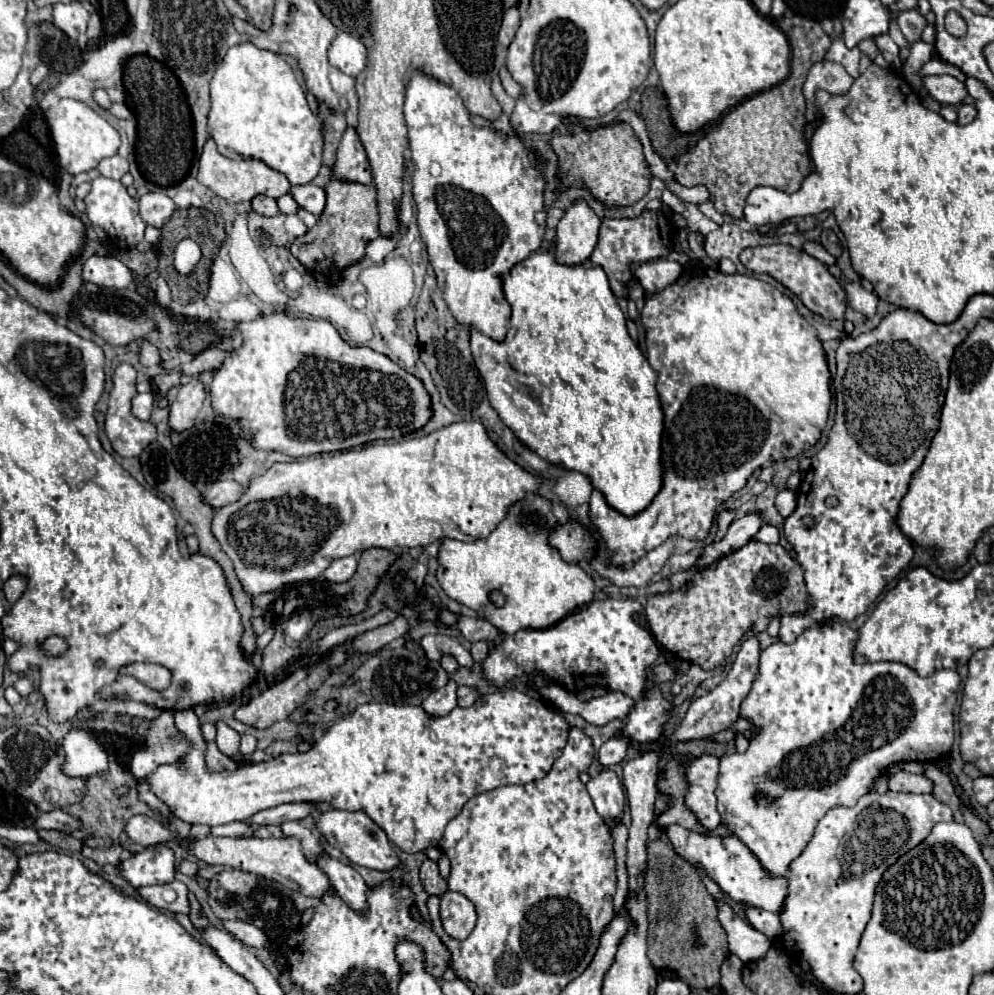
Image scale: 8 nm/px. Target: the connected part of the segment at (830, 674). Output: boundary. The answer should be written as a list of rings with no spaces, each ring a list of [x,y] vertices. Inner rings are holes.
[[[840,622],[824,624],[824,626],[814,626],[808,628],[804,634],[800,634],[792,644],[784,644],[782,640],[776,640],[770,644],[766,650],[760,654],[760,672],[758,678],[752,684],[752,690],[740,704],[740,718],[748,720],[752,728],[756,730],[754,738],[750,738],[750,746],[746,752],[732,752],[724,754],[720,758],[720,772],[718,772],[718,788],[716,788],[716,798],[718,798],[718,812],[722,816],[722,822],[726,828],[730,828],[732,834],[736,834],[746,848],[758,858],[762,868],[772,874],[772,876],[784,876],[790,862],[800,856],[800,852],[806,848],[810,842],[814,828],[818,820],[836,806],[854,806],[858,798],[868,794],[872,790],[874,780],[894,762],[908,762],[908,760],[918,760],[918,762],[928,762],[940,758],[946,750],[952,746],[952,702],[956,702],[956,692],[960,686],[960,676],[956,670],[940,670],[928,678],[920,678],[912,668],[898,664],[898,662],[866,662],[866,664],[856,664],[852,662],[852,630],[850,626],[844,626]]]

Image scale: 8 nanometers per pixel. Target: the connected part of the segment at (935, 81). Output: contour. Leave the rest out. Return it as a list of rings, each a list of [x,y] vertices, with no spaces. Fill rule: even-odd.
[[[926,76],[924,86],[940,104],[960,104],[968,96],[966,84],[954,76]]]

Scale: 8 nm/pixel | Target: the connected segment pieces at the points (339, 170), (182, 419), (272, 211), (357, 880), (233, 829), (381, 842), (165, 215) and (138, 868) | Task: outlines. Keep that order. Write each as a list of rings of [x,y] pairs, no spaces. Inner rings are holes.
[[[346,128],[338,146],[338,160],[334,164],[336,176],[342,180],[354,180],[362,184],[372,184],[372,172],[368,164],[366,150],[360,142],[356,128]]]
[[[190,378],[178,390],[176,400],[170,404],[170,428],[172,430],[188,430],[194,424],[194,418],[204,402],[204,384],[200,378]]]
[[[260,194],[260,196],[256,196],[256,198],[252,200],[252,208],[254,208],[254,212],[258,212],[260,216],[276,216],[276,214],[280,212],[278,206],[276,206],[276,200],[270,198],[270,196],[264,196],[264,194]]]
[[[332,856],[318,858],[316,864],[326,872],[326,876],[330,878],[334,890],[348,904],[350,910],[366,912],[366,908],[368,908],[368,904],[366,904],[368,886],[364,882],[364,878],[352,866],[346,866],[346,864],[338,862]]]
[[[240,820],[240,822],[230,822],[230,824],[222,824],[222,826],[214,826],[212,828],[212,836],[232,836],[232,838],[238,838],[238,836],[252,836],[252,828],[248,822]]]
[[[330,810],[324,812],[318,820],[316,820],[320,832],[324,834],[326,842],[340,848],[350,862],[372,868],[372,870],[380,870],[380,872],[392,872],[400,866],[400,858],[396,856],[396,852],[392,850],[384,830],[374,824],[364,812],[346,812],[346,810]]]
[[[163,189],[151,190],[148,194],[140,196],[140,214],[142,214],[142,220],[150,226],[160,228],[162,224],[166,224],[174,208],[176,208],[174,200],[166,196]]]
[[[160,844],[156,848],[132,854],[126,862],[120,864],[120,870],[134,888],[168,884],[175,879],[174,852]]]

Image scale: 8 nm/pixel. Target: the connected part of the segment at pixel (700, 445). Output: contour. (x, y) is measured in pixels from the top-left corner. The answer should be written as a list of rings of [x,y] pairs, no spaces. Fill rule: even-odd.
[[[692,268],[684,270],[682,276],[666,286],[662,292],[656,292],[650,300],[646,300],[642,308],[642,324],[646,328],[646,356],[650,366],[658,372],[658,394],[664,410],[664,434],[662,434],[662,488],[656,494],[656,498],[650,502],[650,506],[634,516],[624,516],[618,510],[614,510],[602,492],[594,490],[590,498],[590,512],[592,512],[592,522],[604,536],[610,548],[610,558],[620,564],[630,568],[638,558],[642,558],[646,552],[654,550],[662,542],[666,542],[670,536],[684,536],[688,540],[704,540],[716,520],[718,508],[724,500],[728,500],[734,492],[738,492],[746,480],[752,476],[756,468],[760,468],[766,462],[776,462],[776,460],[788,460],[798,456],[800,452],[806,452],[810,446],[816,444],[820,438],[820,432],[826,424],[828,418],[828,408],[830,408],[830,370],[824,360],[824,350],[822,344],[816,336],[814,326],[810,326],[796,310],[794,302],[776,290],[774,286],[754,278],[754,276],[742,276],[742,274],[732,274],[726,276],[714,268]]]

